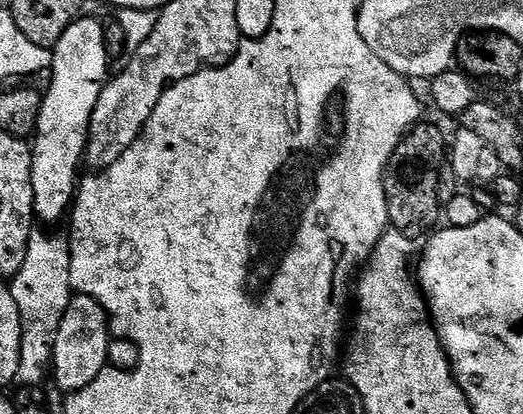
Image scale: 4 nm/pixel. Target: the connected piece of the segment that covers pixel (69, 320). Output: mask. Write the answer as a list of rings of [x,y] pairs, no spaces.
[[[78,293],[69,301],[67,311],[63,311],[63,323],[59,323],[59,331],[53,338],[53,360],[51,362],[51,377],[57,380],[56,388],[62,394],[77,393],[87,383],[91,383],[109,365],[109,316],[103,311],[103,307],[94,297],[88,297]]]

